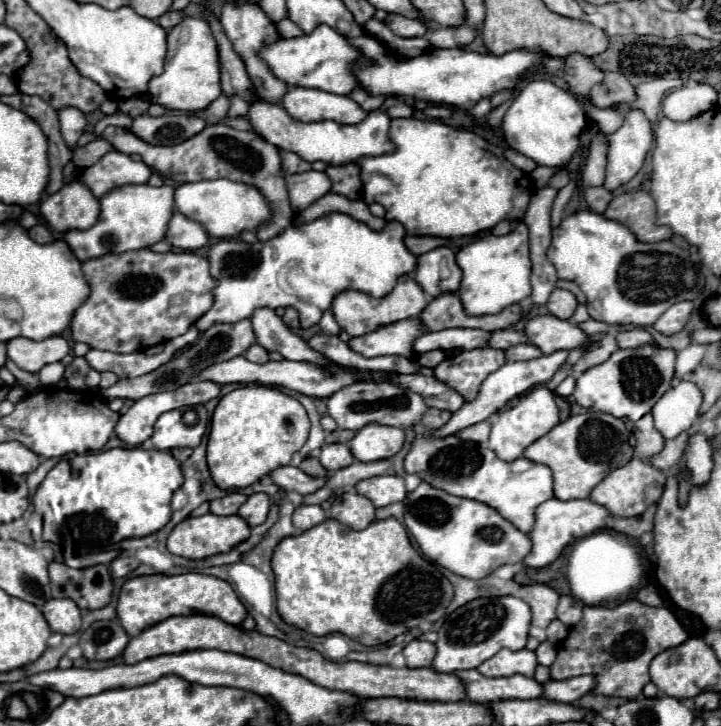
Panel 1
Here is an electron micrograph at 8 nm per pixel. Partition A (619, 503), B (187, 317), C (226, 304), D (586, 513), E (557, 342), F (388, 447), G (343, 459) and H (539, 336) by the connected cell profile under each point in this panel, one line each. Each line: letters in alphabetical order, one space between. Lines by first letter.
A
B
C
D
E H
F
G

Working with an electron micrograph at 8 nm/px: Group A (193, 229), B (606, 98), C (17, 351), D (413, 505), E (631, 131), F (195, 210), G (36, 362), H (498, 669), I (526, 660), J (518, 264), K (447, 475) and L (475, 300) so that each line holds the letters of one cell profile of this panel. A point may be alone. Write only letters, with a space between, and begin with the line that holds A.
A
B
C G
D
E
F
H I
J L
K

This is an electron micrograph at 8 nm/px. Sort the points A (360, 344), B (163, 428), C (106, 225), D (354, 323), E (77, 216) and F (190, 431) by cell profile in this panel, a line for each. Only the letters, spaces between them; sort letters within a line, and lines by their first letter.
A
B F
C
D
E

